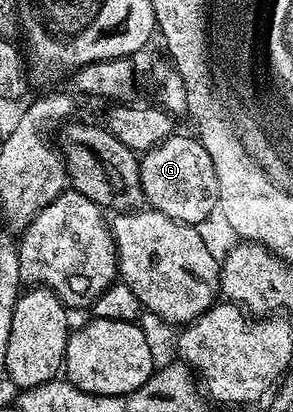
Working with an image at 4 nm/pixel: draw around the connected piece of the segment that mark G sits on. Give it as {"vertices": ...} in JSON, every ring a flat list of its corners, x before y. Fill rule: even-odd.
{"vertices":[[175,133,167,137,167,141,144,152,140,156,139,177,146,204,152,210,180,223,201,225,212,211,214,214,218,210,217,178,211,153,203,149,200,139,189,135]]}

